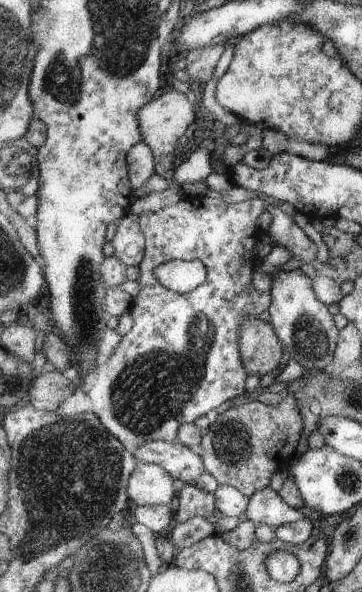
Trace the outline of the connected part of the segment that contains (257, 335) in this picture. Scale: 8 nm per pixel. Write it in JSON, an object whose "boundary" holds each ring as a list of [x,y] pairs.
{"boundary":[[[251,317],[251,320],[243,321],[243,329],[239,333],[239,351],[248,373],[260,377],[282,368],[287,357],[283,343],[280,342],[274,327],[270,322],[264,323],[259,317]]]}

